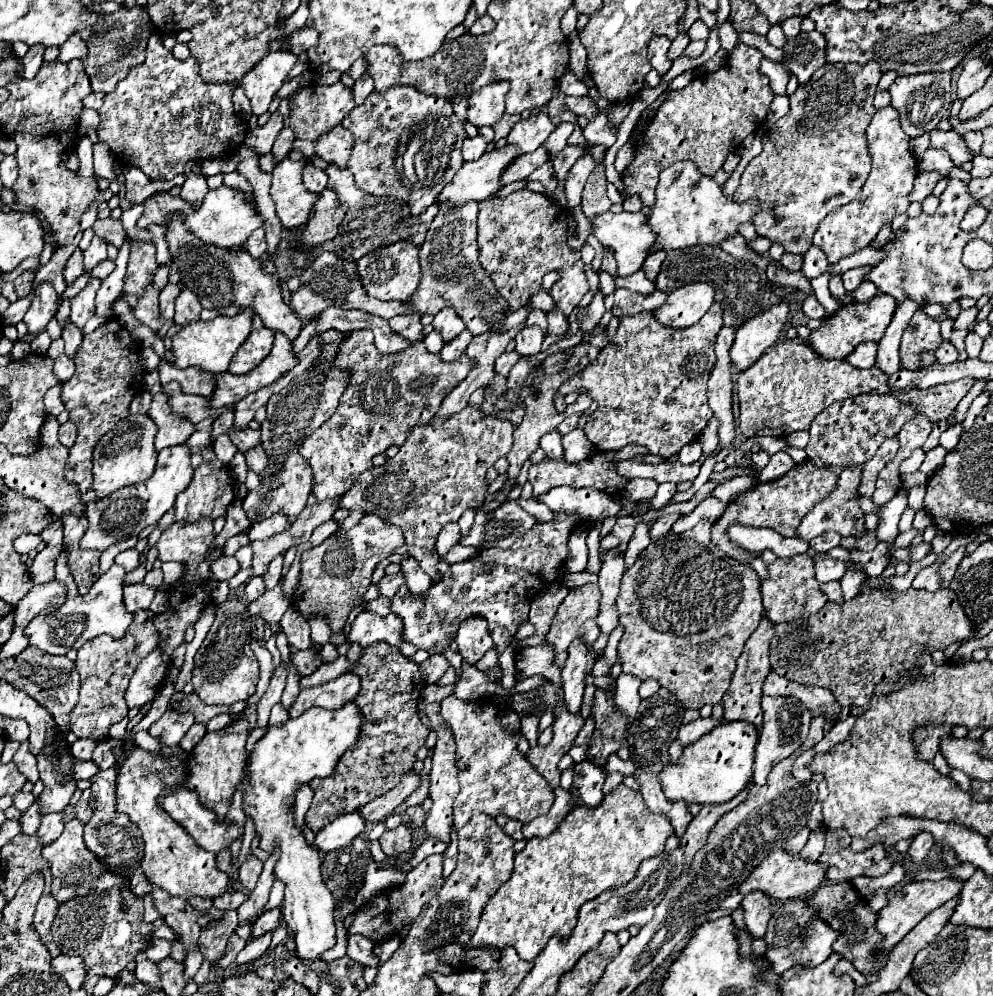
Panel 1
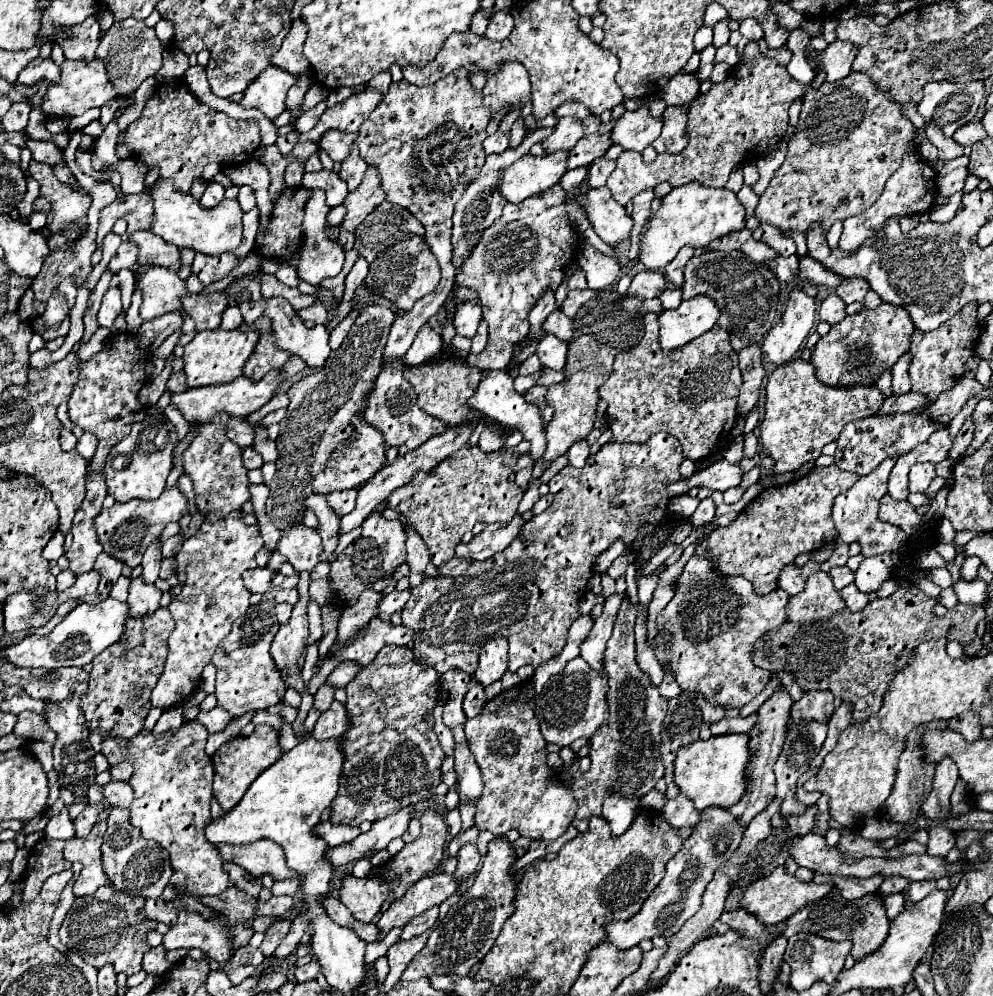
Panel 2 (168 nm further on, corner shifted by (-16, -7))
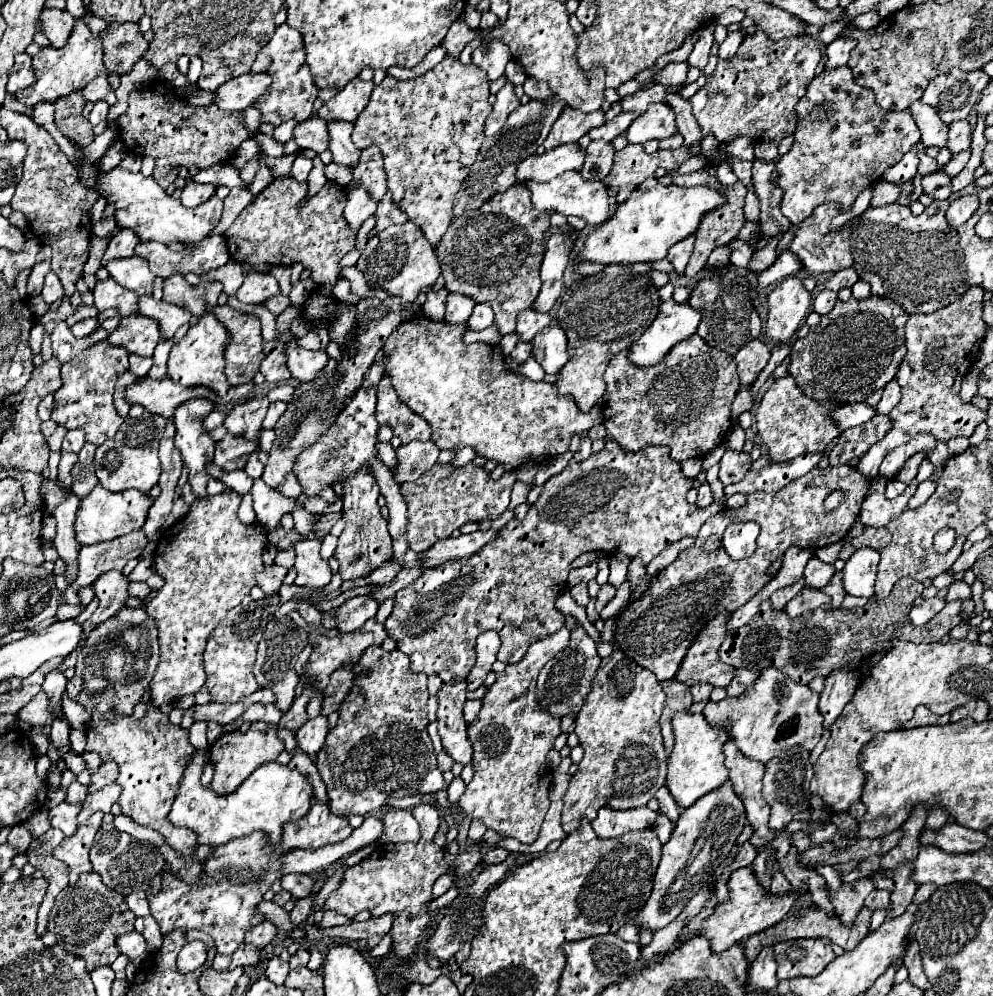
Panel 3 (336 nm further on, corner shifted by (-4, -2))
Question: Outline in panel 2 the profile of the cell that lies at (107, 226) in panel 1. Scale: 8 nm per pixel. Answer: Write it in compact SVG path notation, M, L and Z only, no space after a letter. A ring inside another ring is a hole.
M134 231L130 235L130 241L136 241L140 247L138 263L156 263L170 271L180 269L180 249L164 243L158 235L152 235L152 231Z

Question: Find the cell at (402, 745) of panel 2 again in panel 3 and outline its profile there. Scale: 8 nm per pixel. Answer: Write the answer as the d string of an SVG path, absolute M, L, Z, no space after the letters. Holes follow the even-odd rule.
M380 646L364 650L360 662L354 666L354 686L338 708L338 724L328 732L324 746L316 756L316 768L328 788L328 806L336 816L366 816L384 808L394 798L406 798L414 794L434 794L448 784L436 766L432 742L428 740L426 718L426 676L410 670L410 660L400 652L386 652Z

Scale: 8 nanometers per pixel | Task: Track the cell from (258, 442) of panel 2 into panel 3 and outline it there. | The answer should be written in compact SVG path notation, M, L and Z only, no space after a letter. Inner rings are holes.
M254 396L246 402L240 402L232 408L232 412L226 416L224 426L230 434L242 436L244 440L258 440L258 432L262 428L262 420L268 410L268 398L266 396Z

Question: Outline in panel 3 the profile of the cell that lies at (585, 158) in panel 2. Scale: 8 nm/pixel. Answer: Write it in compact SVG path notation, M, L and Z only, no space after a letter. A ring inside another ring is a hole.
M622 112L618 114L614 120L606 122L604 126L598 126L598 128L592 128L588 132L590 140L604 140L604 142L612 142L616 136L624 134L624 130L630 126L632 118L636 118L638 114L636 112Z

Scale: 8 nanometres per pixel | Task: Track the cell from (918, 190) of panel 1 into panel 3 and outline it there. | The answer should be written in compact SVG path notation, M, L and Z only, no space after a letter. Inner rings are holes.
M964 150L964 152L958 152L958 154L952 154L952 158L950 158L950 162L942 168L944 170L944 174L946 176L956 176L964 166L966 166L966 162L968 162L968 158L970 158L970 150Z

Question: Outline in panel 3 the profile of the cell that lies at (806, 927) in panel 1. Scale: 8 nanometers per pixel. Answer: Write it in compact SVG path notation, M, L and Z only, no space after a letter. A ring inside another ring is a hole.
M798 938L776 944L774 958L778 962L778 978L788 980L796 976L818 976L834 960L834 952L828 938Z

